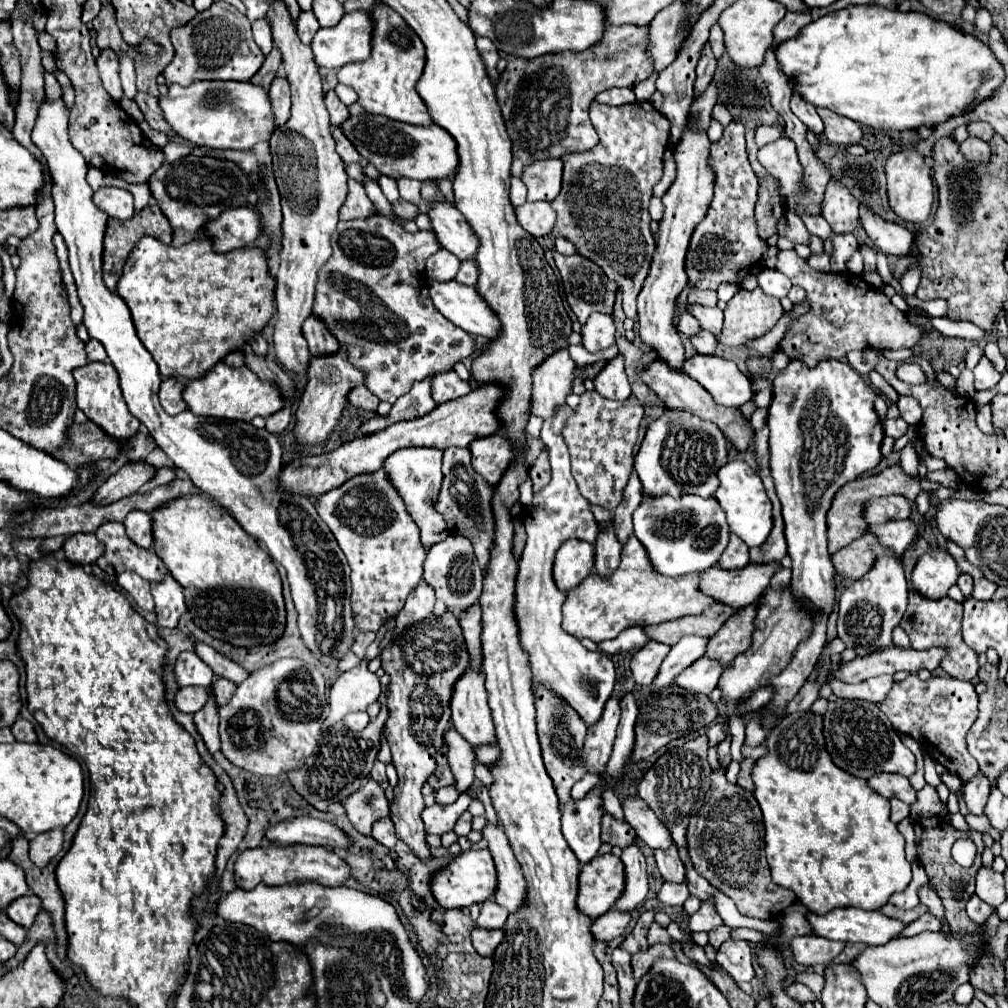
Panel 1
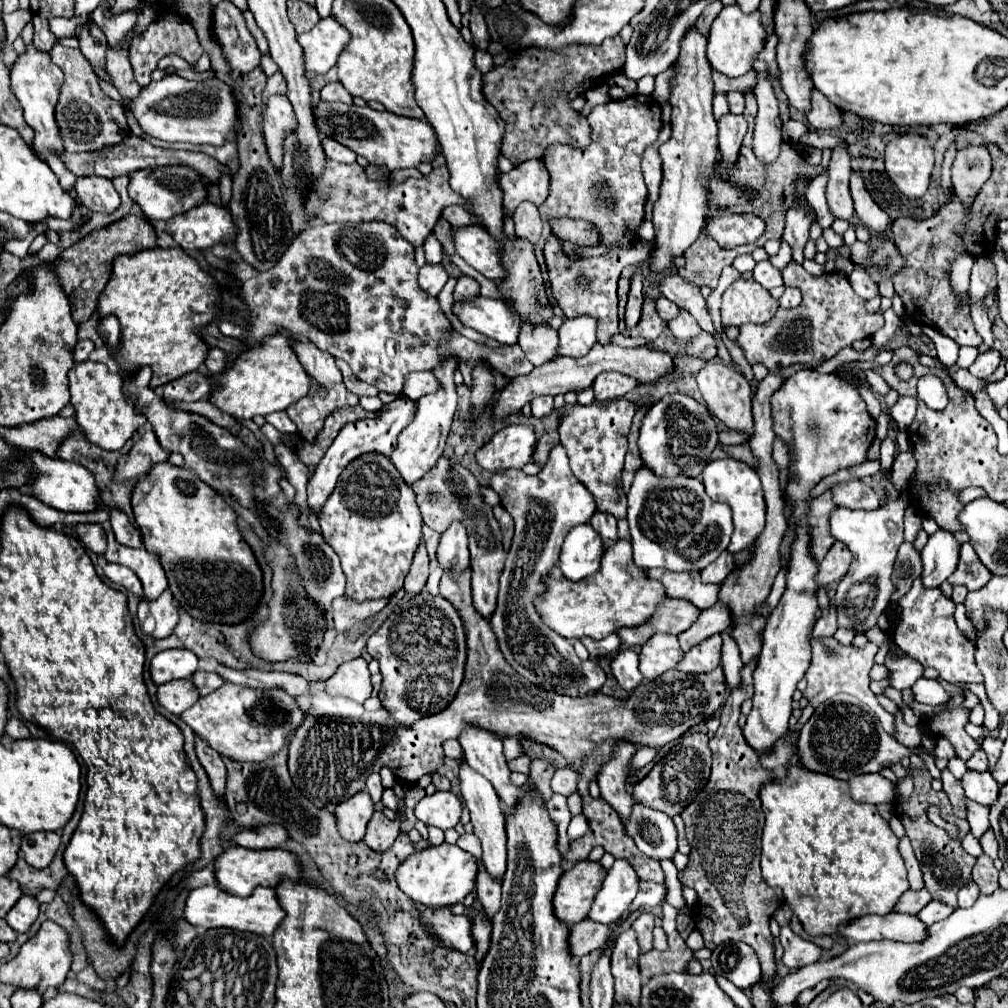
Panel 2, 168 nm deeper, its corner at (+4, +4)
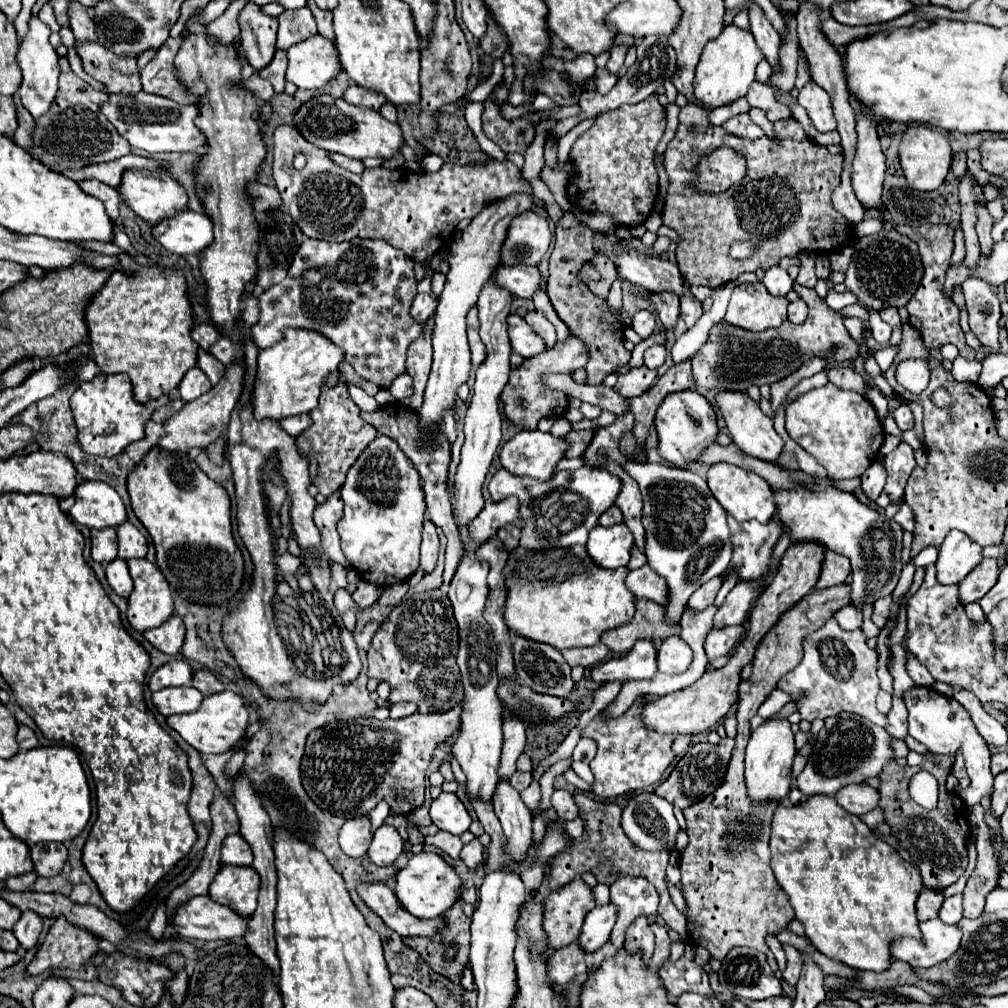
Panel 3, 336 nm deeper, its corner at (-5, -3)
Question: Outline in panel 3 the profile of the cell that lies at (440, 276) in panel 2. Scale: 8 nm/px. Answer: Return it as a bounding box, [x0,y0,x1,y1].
[412,294,438,322]

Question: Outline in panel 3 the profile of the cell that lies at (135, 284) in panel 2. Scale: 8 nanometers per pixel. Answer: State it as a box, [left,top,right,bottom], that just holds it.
[86,264,198,404]

